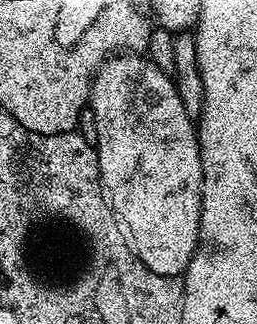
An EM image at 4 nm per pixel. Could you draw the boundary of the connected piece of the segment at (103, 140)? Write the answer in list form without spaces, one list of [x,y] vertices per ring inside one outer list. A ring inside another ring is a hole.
[[[114,55],[101,66],[97,76],[93,78],[93,90],[89,93],[88,108],[93,109],[93,129],[97,132],[95,148],[99,159],[101,172],[101,186],[105,188],[105,195],[117,214],[117,220],[127,230],[131,238],[133,252],[155,275],[180,278],[191,263],[193,253],[197,250],[199,239],[199,223],[201,222],[201,188],[203,187],[203,167],[201,166],[201,148],[197,142],[197,127],[194,118],[183,108],[179,100],[179,91],[174,87],[170,74],[159,71],[155,63],[145,55]]]

